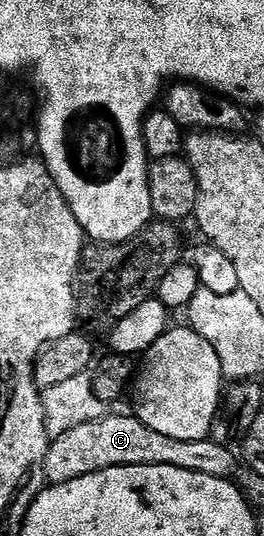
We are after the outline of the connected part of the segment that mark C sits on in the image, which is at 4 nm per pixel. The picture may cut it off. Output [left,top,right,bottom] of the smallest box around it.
[45,415,237,484]

